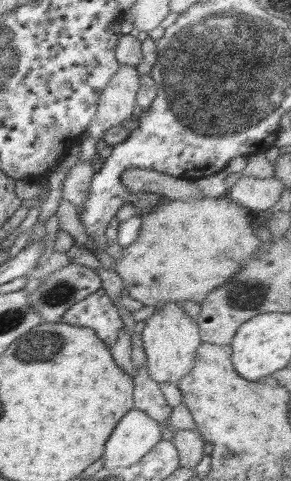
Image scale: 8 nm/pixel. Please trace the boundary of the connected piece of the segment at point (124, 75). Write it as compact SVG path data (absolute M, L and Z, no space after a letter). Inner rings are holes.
M120 65L111 77L97 102L97 110L86 132L96 141L103 137L111 127L121 126L131 119L135 107L140 77L131 65Z

